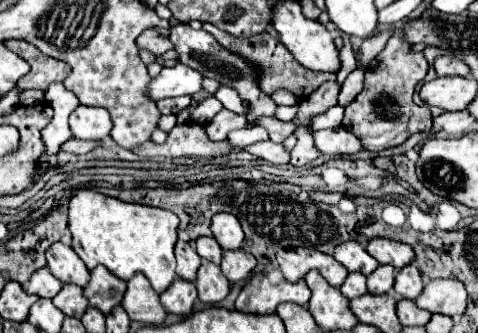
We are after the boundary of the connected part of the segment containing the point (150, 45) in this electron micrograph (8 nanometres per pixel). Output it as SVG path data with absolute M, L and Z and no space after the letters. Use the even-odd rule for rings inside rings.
M150 29L150 31L144 31L138 41L136 41L138 49L144 49L144 51L150 51L154 53L156 57L160 57L164 51L172 49L172 43L168 41L168 37L162 37L156 29Z

